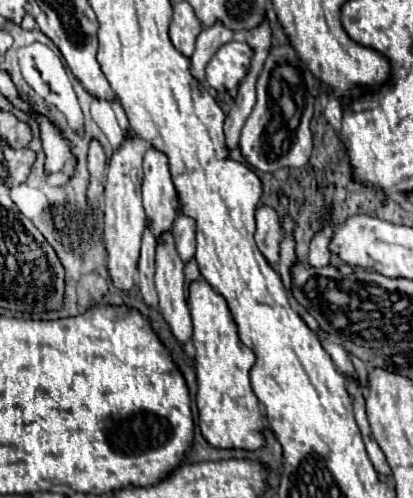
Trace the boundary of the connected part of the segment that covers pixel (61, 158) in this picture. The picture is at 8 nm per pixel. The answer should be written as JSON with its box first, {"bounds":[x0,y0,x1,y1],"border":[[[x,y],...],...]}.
{"bounds":[38,118,74,174],"border":[[[38,118],[40,130],[42,130],[42,146],[46,152],[46,172],[56,174],[64,168],[66,162],[74,164],[74,156],[70,154],[70,144],[60,136],[60,130],[56,124],[52,124],[48,118]]]}

